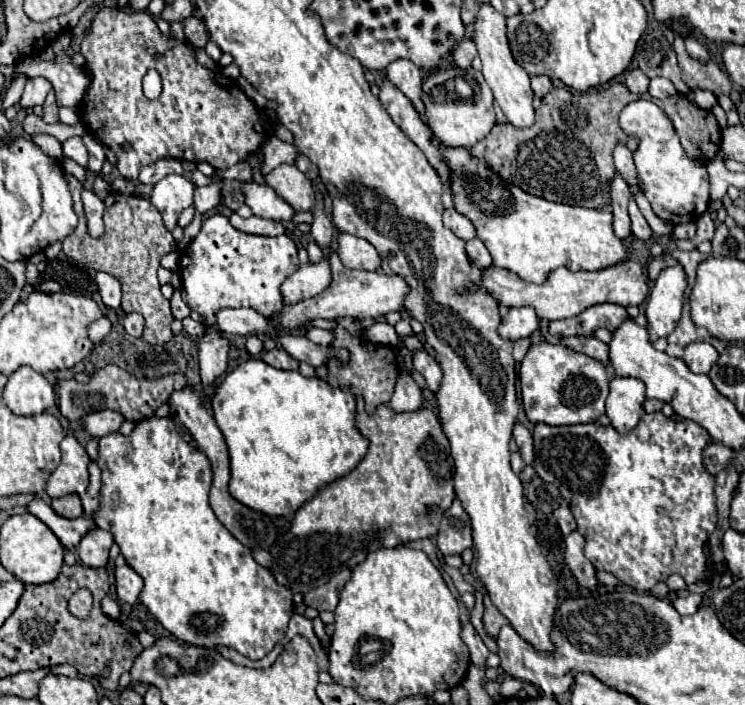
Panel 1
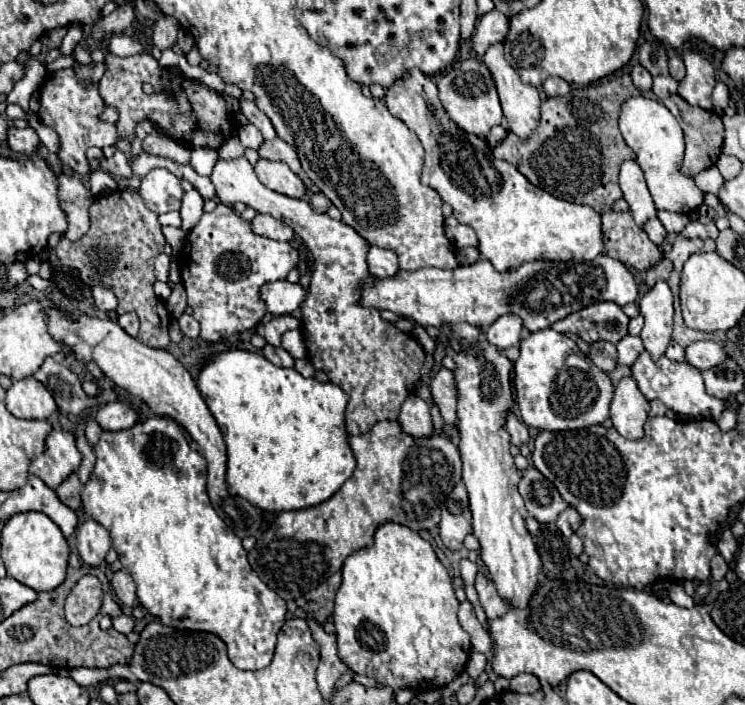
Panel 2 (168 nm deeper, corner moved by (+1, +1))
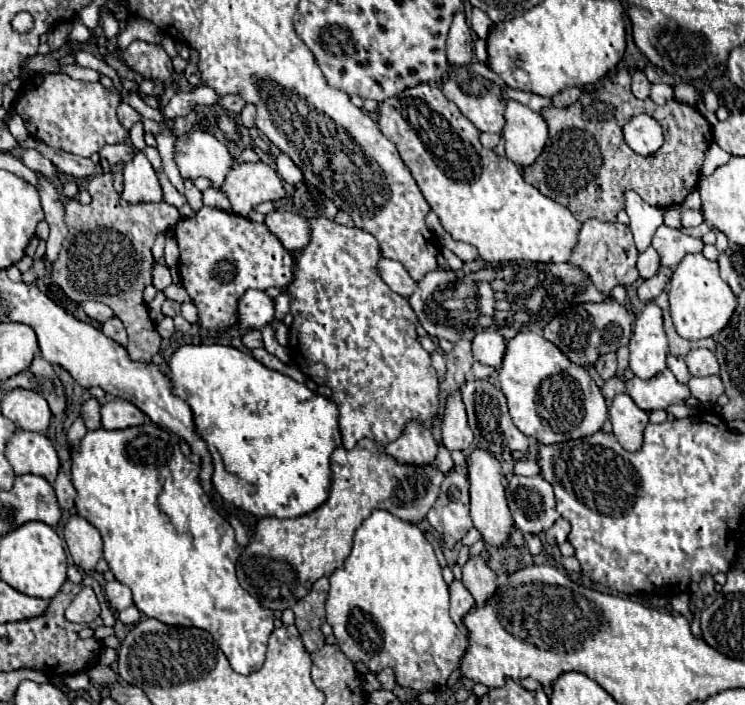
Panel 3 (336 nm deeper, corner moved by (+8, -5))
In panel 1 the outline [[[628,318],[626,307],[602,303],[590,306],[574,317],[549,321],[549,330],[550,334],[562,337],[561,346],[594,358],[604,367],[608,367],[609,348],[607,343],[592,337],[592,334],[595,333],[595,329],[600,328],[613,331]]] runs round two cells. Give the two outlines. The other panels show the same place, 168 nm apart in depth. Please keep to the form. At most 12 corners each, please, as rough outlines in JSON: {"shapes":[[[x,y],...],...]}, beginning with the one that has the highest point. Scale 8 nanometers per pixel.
{"shapes":[[[602,303],[549,321],[550,334],[592,337],[629,318],[626,307]],[[567,336],[561,346],[609,365],[607,343],[595,337]]]}

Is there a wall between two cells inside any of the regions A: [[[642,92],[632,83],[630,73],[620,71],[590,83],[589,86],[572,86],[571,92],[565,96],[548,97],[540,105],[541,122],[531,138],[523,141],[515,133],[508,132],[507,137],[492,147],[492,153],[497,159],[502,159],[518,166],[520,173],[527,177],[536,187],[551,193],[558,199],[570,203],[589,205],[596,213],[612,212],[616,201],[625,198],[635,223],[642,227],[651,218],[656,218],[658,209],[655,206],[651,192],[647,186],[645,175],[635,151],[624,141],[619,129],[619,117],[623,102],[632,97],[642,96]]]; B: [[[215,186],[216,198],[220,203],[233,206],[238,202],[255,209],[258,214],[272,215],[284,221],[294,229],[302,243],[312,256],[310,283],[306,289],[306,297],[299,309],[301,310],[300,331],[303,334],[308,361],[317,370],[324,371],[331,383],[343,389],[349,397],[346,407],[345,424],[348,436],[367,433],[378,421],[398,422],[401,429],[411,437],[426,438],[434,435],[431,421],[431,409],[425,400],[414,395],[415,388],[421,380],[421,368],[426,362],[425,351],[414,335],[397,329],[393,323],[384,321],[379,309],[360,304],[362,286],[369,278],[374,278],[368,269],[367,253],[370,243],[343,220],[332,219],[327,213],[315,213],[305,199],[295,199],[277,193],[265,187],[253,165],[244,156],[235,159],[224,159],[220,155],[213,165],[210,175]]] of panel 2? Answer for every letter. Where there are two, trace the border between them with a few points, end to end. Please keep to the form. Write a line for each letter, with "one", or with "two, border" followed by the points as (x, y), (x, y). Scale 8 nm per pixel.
A: two, border (637, 162), (628, 159), (619, 168), (617, 181), (622, 197)
B: two, border (413, 395), (400, 407), (397, 417), (398, 421)

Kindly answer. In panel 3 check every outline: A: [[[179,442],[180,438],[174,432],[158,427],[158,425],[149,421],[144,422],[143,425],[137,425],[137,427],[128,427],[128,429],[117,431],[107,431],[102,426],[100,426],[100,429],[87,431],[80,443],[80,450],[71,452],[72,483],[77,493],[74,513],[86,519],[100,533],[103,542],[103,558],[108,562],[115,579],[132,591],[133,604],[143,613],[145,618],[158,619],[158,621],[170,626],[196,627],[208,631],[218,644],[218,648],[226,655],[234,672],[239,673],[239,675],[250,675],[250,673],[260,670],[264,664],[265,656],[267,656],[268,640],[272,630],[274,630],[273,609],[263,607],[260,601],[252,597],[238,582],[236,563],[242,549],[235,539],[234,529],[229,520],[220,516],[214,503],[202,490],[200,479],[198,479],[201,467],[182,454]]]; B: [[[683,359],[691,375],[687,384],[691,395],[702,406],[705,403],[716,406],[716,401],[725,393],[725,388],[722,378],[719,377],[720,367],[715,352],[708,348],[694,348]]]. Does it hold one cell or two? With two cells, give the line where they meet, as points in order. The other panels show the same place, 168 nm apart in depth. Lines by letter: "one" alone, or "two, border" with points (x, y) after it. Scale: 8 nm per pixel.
A: one
B: two, border (718, 375), (704, 376), (691, 376)

